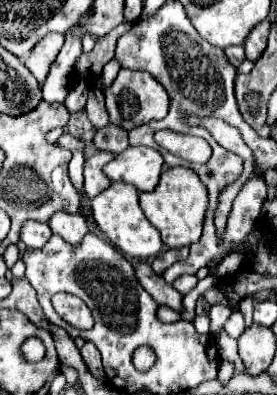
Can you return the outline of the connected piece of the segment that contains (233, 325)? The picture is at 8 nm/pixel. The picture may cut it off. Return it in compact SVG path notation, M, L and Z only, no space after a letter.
M236 310L230 319L228 319L228 323L224 325L224 329L226 329L226 333L230 335L230 337L238 337L242 331L244 331L244 317L240 310Z

